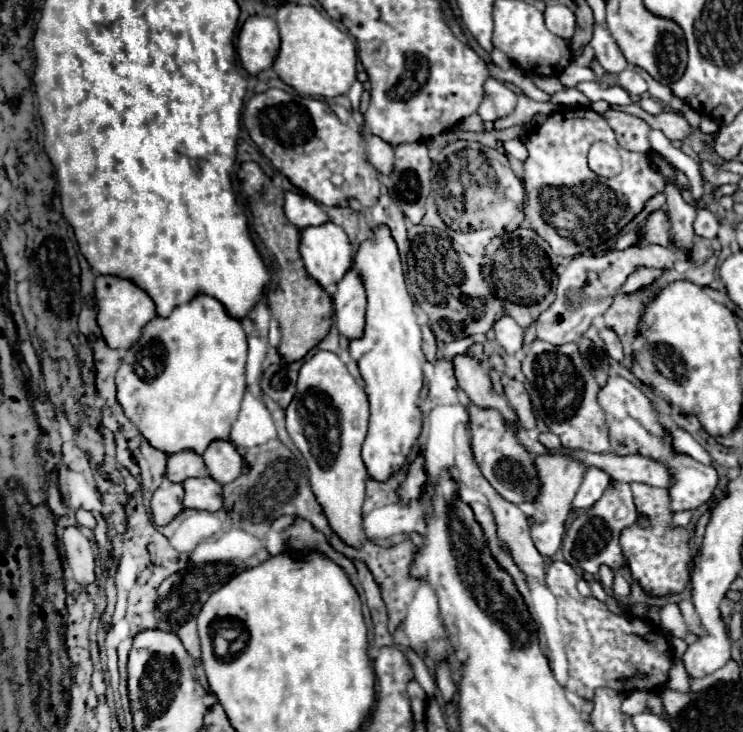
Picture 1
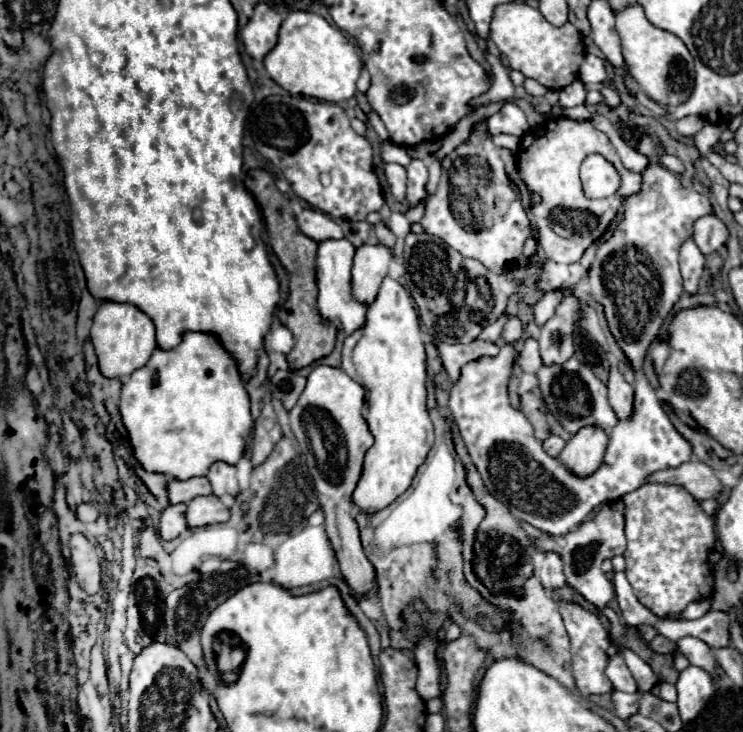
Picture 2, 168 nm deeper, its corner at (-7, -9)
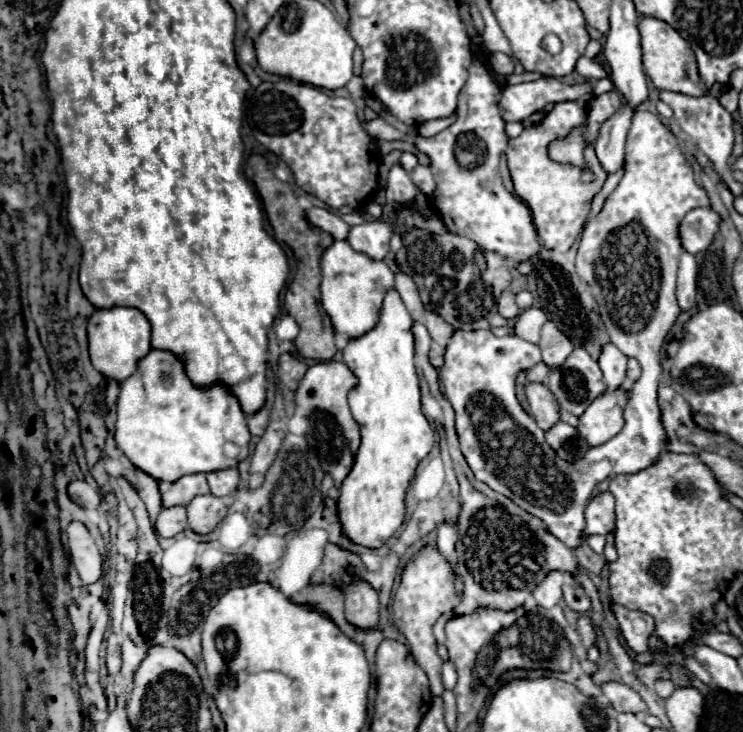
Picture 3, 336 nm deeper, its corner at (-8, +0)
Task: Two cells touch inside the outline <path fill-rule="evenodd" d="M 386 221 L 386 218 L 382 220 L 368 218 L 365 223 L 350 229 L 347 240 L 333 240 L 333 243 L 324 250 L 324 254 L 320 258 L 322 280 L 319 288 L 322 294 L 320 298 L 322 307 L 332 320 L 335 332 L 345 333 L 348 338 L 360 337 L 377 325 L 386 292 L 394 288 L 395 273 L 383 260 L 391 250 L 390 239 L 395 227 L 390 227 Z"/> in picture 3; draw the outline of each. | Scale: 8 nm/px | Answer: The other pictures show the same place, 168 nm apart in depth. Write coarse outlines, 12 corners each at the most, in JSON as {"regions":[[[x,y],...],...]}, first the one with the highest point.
{"regions":[[[368,218],[348,232],[352,249],[374,261],[391,250],[387,219]],[[333,240],[320,258],[320,301],[335,332],[378,323],[395,273]]]}

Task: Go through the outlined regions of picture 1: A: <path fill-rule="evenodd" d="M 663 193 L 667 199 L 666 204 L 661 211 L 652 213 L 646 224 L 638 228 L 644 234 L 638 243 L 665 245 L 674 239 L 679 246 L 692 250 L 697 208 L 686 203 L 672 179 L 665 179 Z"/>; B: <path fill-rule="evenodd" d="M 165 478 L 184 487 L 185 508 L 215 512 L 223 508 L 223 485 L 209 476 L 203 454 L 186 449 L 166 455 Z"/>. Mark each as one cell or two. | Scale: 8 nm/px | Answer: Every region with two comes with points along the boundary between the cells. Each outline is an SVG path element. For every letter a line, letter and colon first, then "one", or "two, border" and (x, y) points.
A: two, border (664, 207), (670, 223), (673, 238)
B: two, border (208, 476), (191, 476), (181, 483)

